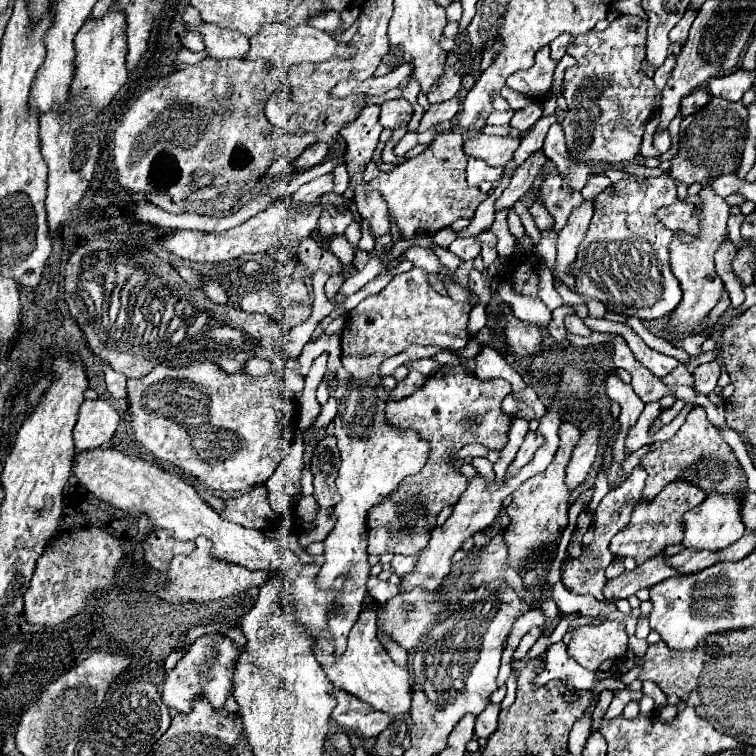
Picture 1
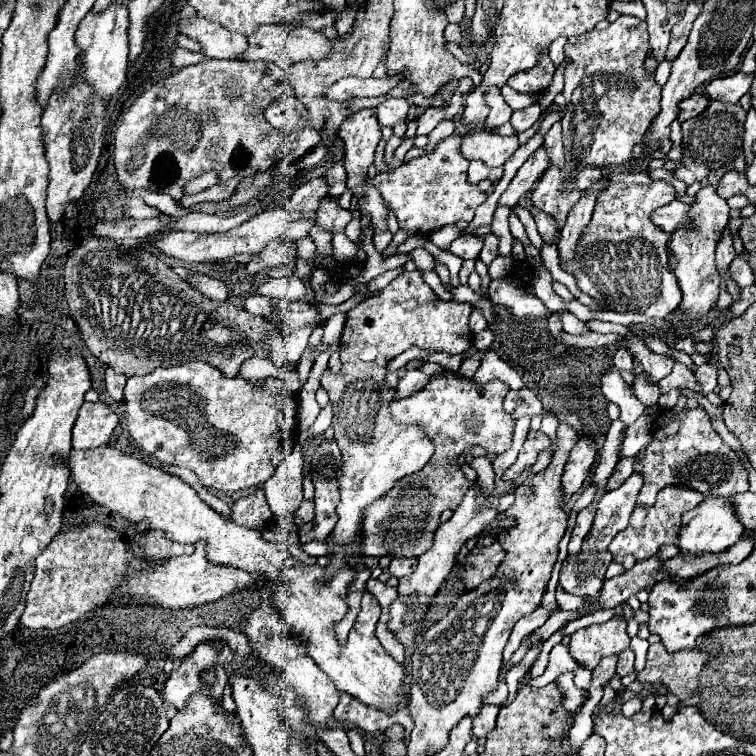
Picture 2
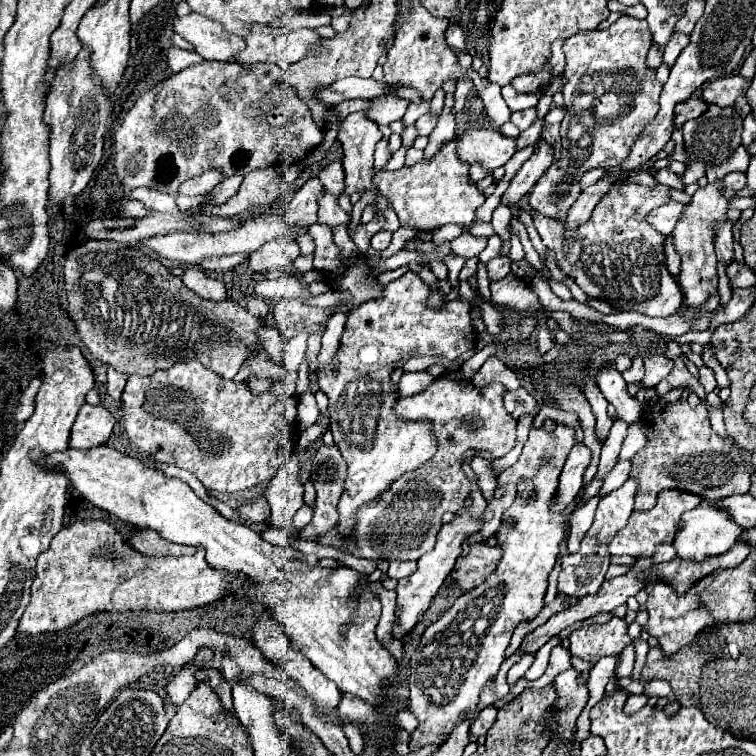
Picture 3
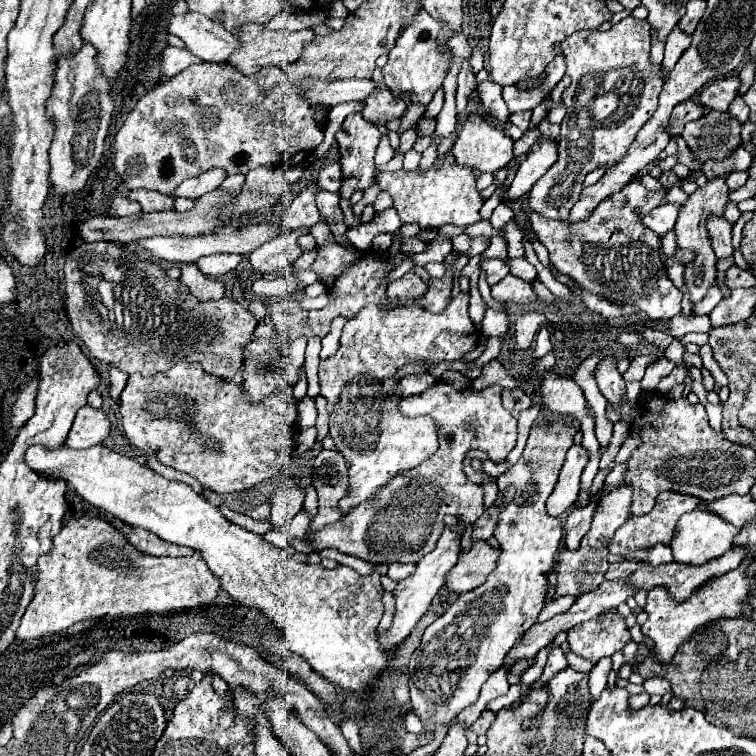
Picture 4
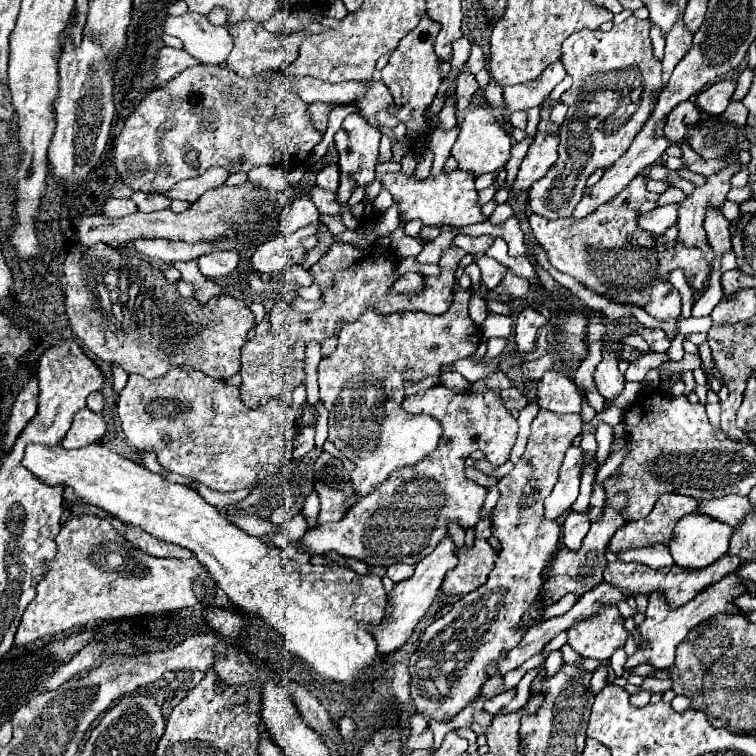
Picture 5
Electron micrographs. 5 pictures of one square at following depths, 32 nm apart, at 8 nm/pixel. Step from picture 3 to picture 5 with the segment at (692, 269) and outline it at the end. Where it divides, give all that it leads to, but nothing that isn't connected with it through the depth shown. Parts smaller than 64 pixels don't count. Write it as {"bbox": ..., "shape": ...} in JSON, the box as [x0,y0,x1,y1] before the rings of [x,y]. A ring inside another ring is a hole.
{"bbox":[676,164,740,270],"shape":[[[732,164],[730,168],[724,168],[722,172],[712,174],[710,178],[706,178],[706,184],[696,186],[694,192],[684,202],[680,202],[680,208],[678,208],[678,224],[676,224],[678,240],[682,244],[704,250],[704,260],[708,260],[708,270],[712,270],[714,252],[704,232],[704,212],[708,212],[710,206],[722,208],[722,204],[726,202],[726,194],[730,190],[730,184],[728,184],[730,176],[738,170],[740,168]]]}

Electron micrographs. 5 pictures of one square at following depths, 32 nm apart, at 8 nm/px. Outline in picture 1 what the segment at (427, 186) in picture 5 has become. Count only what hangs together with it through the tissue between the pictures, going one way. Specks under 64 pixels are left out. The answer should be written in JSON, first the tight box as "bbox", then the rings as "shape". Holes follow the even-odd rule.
{"bbox":[370,132,488,240],"shape":[[[448,132],[448,134],[436,136],[436,140],[430,142],[428,148],[422,154],[418,154],[416,158],[400,164],[394,172],[390,172],[390,174],[380,172],[380,176],[374,178],[370,182],[370,186],[380,192],[380,196],[384,198],[384,202],[388,206],[390,220],[396,222],[402,236],[406,240],[410,240],[410,238],[416,238],[416,236],[432,236],[438,230],[450,226],[458,218],[472,218],[474,216],[476,206],[482,200],[486,200],[488,194],[480,192],[478,188],[468,186],[464,170],[466,170],[466,154],[462,150],[462,134],[460,132]]]}

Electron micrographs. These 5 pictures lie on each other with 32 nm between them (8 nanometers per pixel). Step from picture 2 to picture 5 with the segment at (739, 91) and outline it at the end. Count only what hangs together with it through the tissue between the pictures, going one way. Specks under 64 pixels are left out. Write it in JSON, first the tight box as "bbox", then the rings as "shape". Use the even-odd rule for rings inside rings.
{"bbox":[696,80,736,116],"shape":[[[722,80],[722,82],[714,82],[710,84],[706,90],[702,90],[696,98],[696,104],[702,112],[710,114],[710,116],[716,116],[716,114],[722,114],[730,100],[732,100],[732,94],[736,90],[736,82],[734,80]]]}

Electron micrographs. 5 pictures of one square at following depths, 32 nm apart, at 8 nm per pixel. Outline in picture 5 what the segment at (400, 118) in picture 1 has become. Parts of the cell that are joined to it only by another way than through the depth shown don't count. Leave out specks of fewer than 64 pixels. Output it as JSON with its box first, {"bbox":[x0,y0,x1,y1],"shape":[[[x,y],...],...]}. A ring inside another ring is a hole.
{"bbox":[356,80,396,124],"shape":[[[372,80],[372,86],[366,92],[366,96],[358,98],[356,102],[360,106],[360,114],[370,124],[376,124],[376,114],[382,110],[386,110],[388,114],[396,114],[396,104],[392,104],[392,94],[382,82],[376,82],[376,80]]]}

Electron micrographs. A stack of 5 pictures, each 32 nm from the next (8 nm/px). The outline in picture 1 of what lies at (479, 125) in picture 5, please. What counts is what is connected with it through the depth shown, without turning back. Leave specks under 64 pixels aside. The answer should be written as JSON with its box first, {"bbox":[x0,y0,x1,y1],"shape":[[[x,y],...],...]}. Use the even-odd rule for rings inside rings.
{"bbox":[464,132,520,166],"shape":[[[480,132],[476,136],[466,138],[464,152],[466,152],[466,156],[480,158],[490,166],[506,166],[508,162],[512,162],[518,146],[520,146],[520,138],[486,136]]]}

